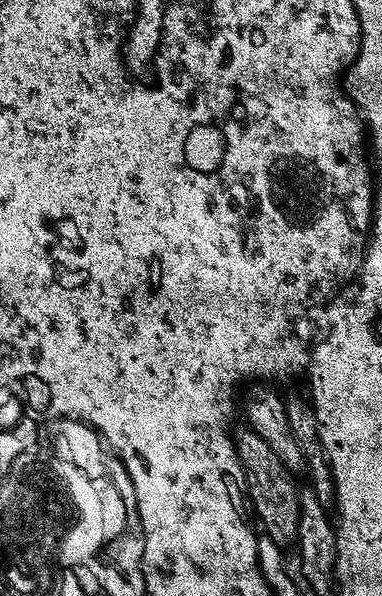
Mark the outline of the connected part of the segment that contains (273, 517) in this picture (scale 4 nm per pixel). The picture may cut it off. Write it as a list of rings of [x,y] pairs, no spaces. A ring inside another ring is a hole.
[[[241,426],[234,431],[235,451],[241,460],[245,490],[251,505],[265,526],[266,535],[273,539],[279,547],[286,547],[287,542],[293,542],[297,537],[300,518],[299,490],[295,486],[292,473],[284,468],[280,458],[261,439],[259,433],[251,427]]]

